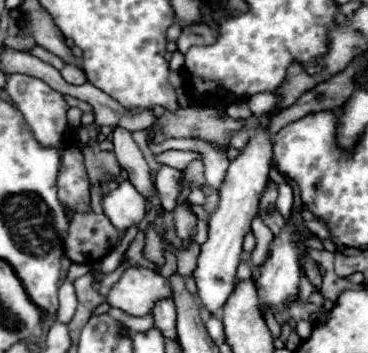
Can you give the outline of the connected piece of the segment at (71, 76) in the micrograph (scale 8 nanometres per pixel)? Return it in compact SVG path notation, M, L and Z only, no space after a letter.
M64 66L64 68L62 68L62 78L64 78L68 84L84 84L84 82L86 82L84 72L78 70L76 66Z

